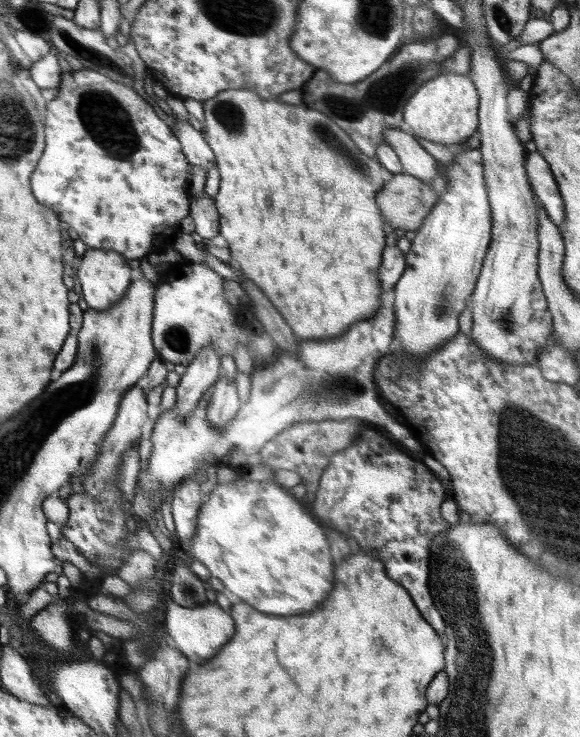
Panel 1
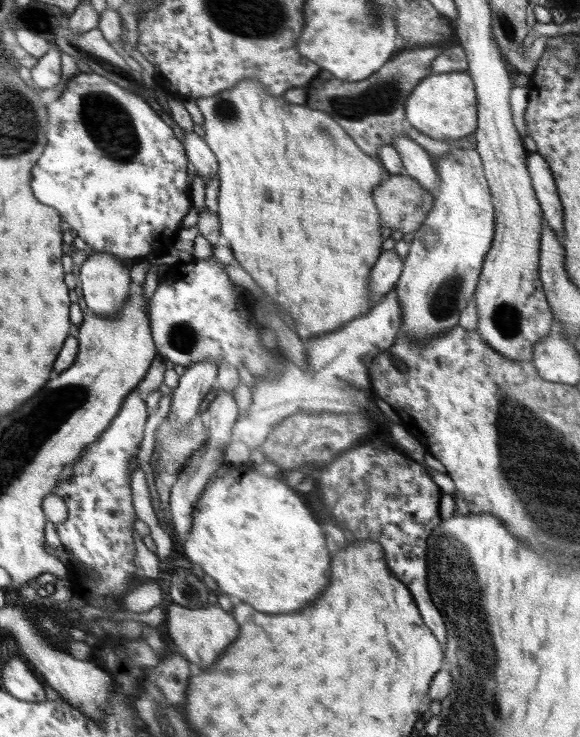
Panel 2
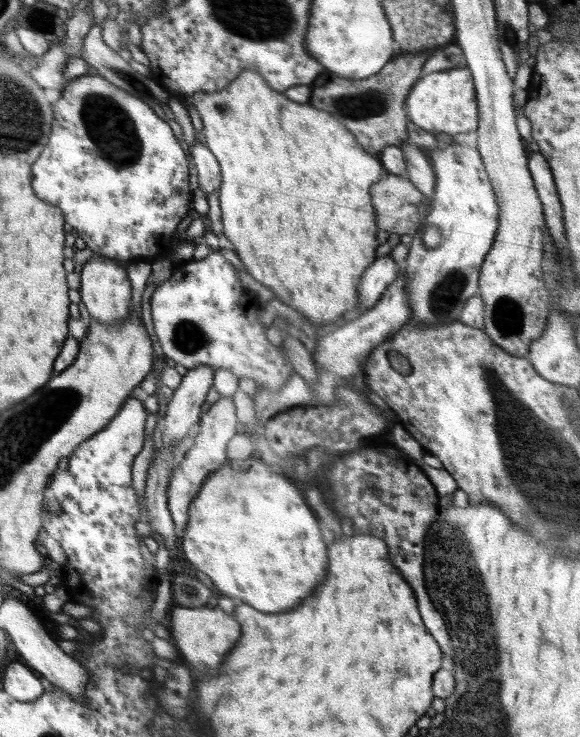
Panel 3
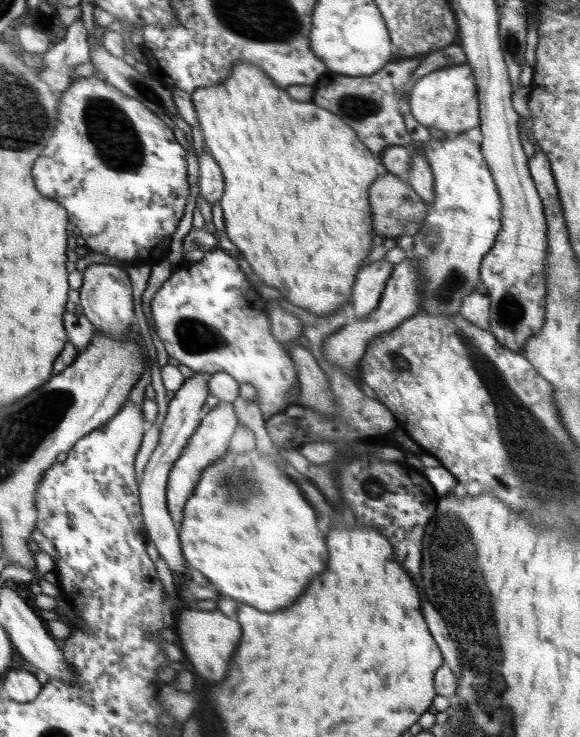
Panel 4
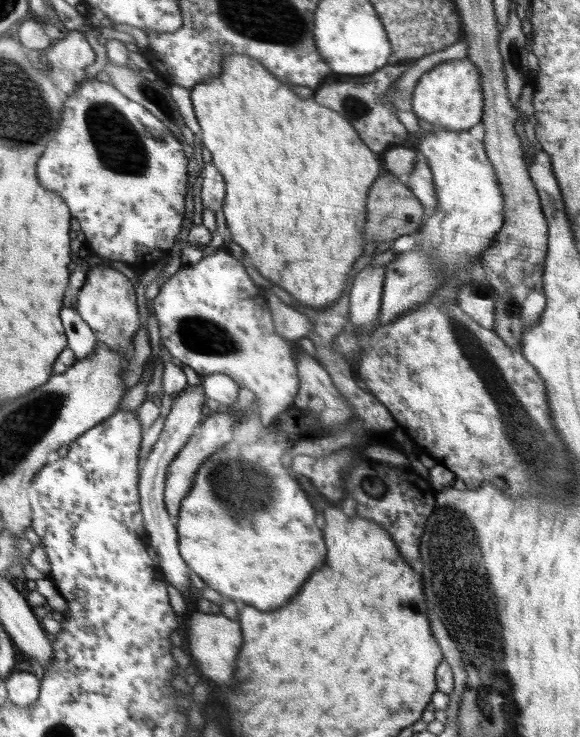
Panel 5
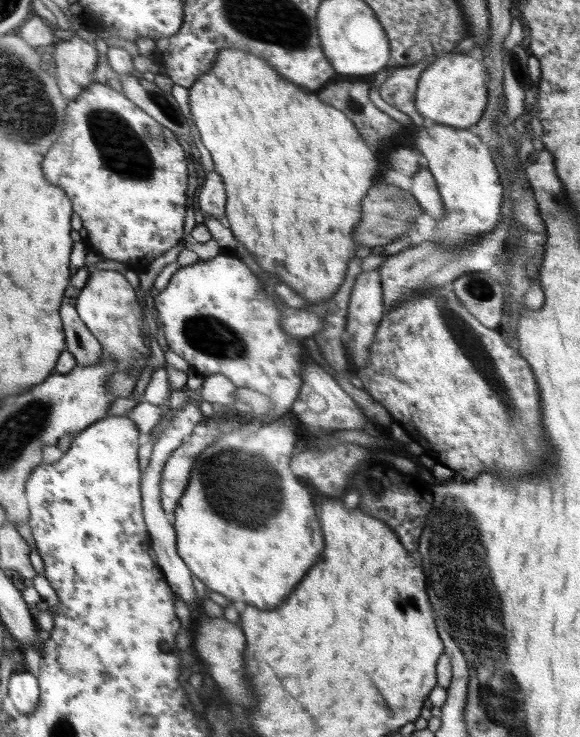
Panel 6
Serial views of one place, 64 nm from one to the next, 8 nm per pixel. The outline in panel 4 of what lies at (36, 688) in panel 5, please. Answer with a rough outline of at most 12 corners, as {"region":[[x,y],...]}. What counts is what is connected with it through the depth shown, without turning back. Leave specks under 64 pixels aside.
{"region":[[11,667],[1,681],[4,692],[20,704],[42,691],[36,674]]}

